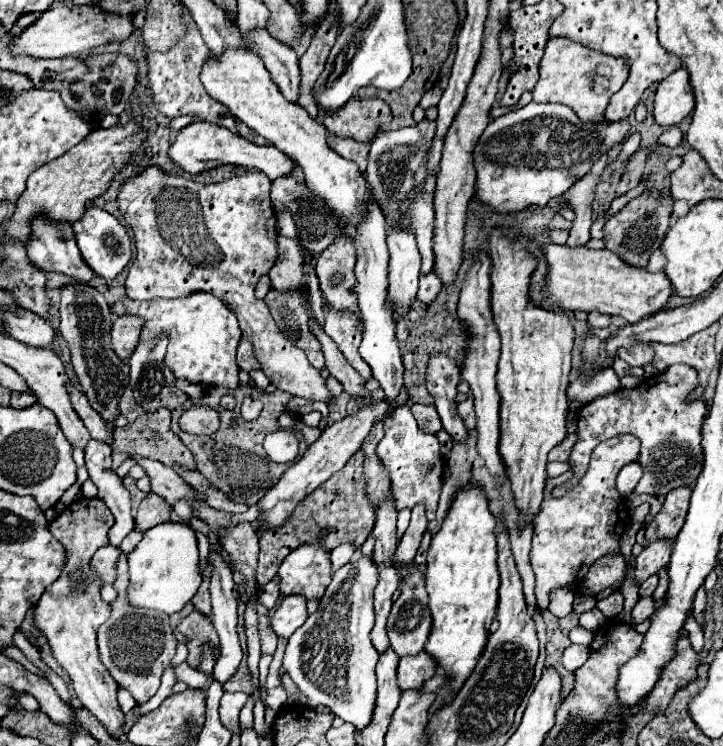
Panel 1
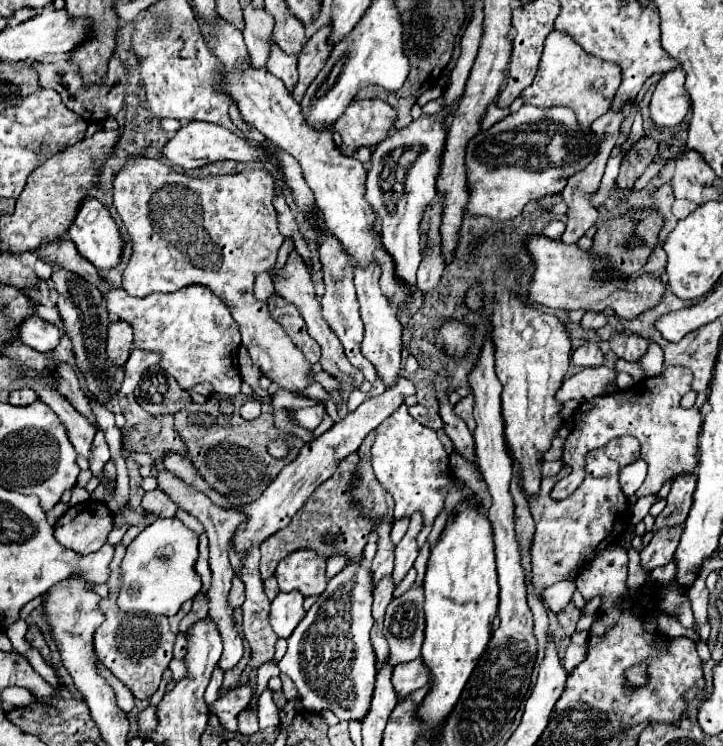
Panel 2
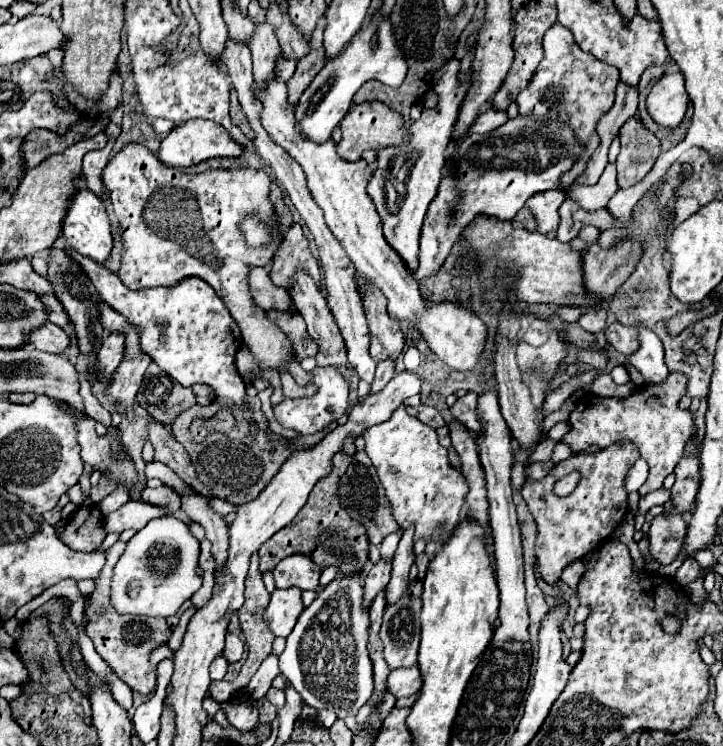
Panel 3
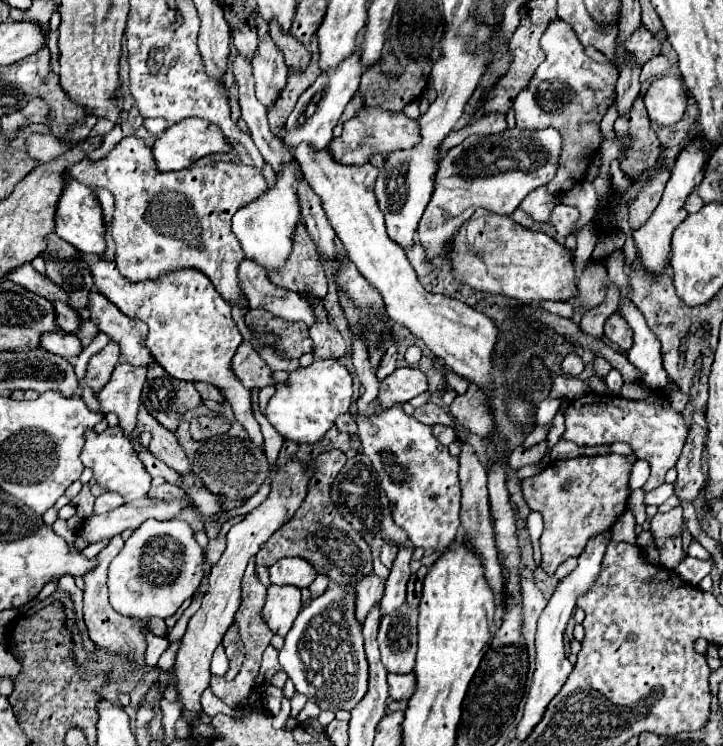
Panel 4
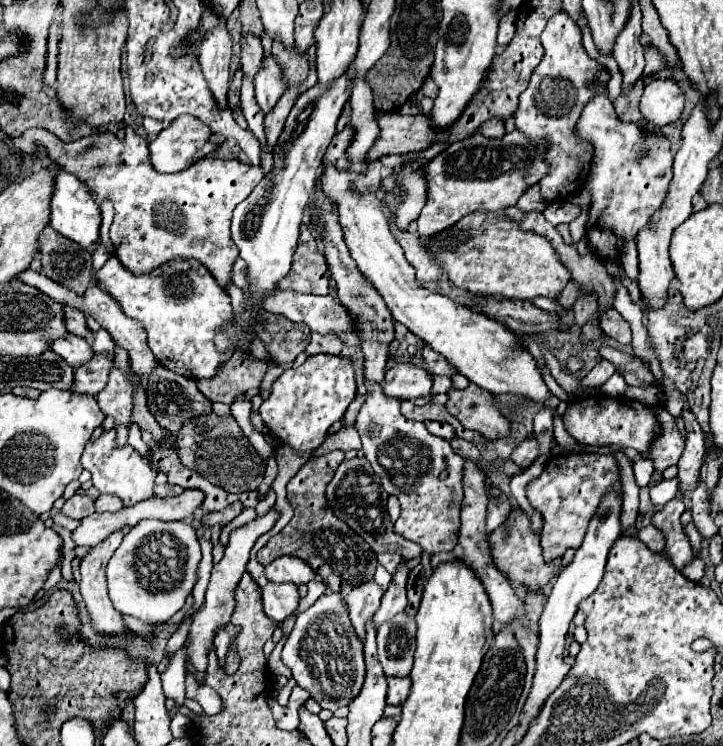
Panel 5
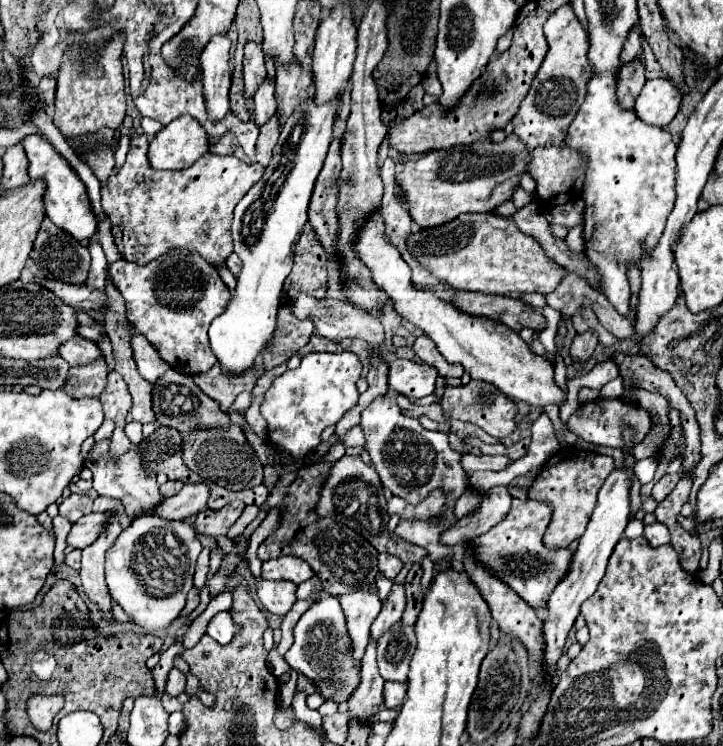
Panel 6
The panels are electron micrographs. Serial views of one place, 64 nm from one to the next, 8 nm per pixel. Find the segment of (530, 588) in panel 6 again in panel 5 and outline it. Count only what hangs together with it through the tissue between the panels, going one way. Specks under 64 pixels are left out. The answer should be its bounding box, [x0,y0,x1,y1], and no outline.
[490,510,562,590]

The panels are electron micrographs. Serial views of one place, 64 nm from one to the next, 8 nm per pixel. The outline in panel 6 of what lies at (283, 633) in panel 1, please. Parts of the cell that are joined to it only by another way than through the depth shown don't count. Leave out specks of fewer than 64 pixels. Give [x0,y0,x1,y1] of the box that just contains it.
[256,580,296,616]

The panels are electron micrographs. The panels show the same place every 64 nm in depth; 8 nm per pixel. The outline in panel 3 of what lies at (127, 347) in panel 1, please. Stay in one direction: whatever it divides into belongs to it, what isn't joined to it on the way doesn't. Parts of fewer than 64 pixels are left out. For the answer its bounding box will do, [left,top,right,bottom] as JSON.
[98,332,124,374]

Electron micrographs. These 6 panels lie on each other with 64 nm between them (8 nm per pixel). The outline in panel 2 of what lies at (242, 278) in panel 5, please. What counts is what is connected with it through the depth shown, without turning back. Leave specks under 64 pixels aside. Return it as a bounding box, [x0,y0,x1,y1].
[254,272,274,300]

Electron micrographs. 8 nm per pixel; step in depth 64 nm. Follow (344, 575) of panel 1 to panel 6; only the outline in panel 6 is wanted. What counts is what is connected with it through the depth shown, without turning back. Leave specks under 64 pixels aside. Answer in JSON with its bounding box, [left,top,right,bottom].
[284,592,360,704]

